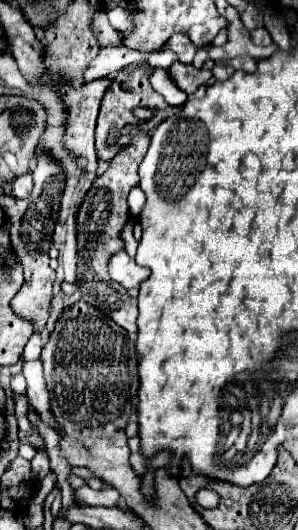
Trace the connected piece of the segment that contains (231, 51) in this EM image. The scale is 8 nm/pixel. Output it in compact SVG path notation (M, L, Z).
M231 18L227 30L229 30L227 42L223 46L213 46L211 52L209 52L211 60L215 60L215 62L229 60L229 58L235 58L235 56L245 56L245 54L251 56L251 58L261 60L261 58L269 58L277 50L275 44L271 44L269 48L255 46L249 38L249 32L243 28L239 18Z

